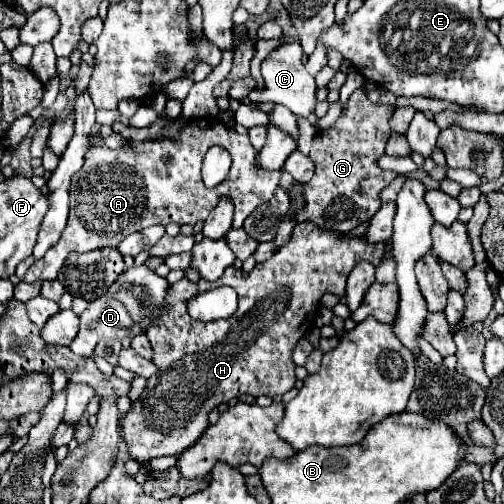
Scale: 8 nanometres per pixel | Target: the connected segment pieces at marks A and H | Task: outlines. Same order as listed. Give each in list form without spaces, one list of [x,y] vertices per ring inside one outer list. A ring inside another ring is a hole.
[[[204,117],[184,125],[174,139],[154,139],[154,141],[128,141],[120,149],[90,147],[84,159],[84,167],[72,177],[70,187],[70,217],[62,231],[60,241],[36,261],[24,279],[28,283],[56,279],[64,259],[70,251],[92,251],[96,247],[118,247],[120,241],[150,225],[168,223],[190,223],[196,225],[204,221],[208,213],[218,205],[220,197],[228,197],[234,203],[232,227],[240,229],[246,217],[262,203],[268,203],[278,187],[282,171],[272,171],[272,175],[260,175],[252,167],[256,159],[256,149],[248,141],[248,135],[236,133],[234,127],[218,121],[216,117]],[[212,145],[220,145],[232,153],[232,169],[226,181],[214,189],[206,189],[200,169],[206,151]],[[170,157],[170,163],[162,159]]]
[[[298,223],[294,227],[290,241],[280,249],[276,249],[276,253],[268,261],[256,263],[256,267],[250,273],[244,273],[242,269],[230,265],[226,267],[224,275],[214,283],[204,279],[192,283],[190,279],[184,277],[178,283],[170,285],[172,303],[168,303],[168,311],[164,311],[164,319],[160,319],[160,323],[154,323],[150,331],[146,331],[146,337],[150,337],[152,351],[154,351],[152,363],[158,367],[156,379],[148,379],[142,395],[136,401],[132,401],[130,411],[124,415],[124,419],[120,419],[124,441],[128,445],[128,455],[134,461],[138,461],[144,469],[148,469],[148,463],[156,457],[182,455],[186,449],[190,449],[208,429],[208,413],[216,405],[228,403],[230,399],[236,399],[240,395],[276,397],[290,391],[296,383],[296,375],[294,375],[296,365],[292,361],[292,351],[298,339],[312,329],[316,321],[312,317],[318,311],[320,297],[324,293],[334,293],[342,297],[346,293],[346,277],[352,271],[352,267],[362,259],[378,267],[384,251],[390,247],[392,247],[390,243],[370,245],[366,243],[364,237],[342,241],[340,233],[324,231],[314,223]],[[220,285],[230,285],[236,289],[238,293],[236,313],[222,321],[210,321],[210,323],[194,321],[188,315],[186,301],[206,289],[214,289]]]

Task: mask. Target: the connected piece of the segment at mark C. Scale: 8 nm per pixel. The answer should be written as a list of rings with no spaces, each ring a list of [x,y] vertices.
[[[298,41],[282,43],[278,49],[274,49],[262,61],[262,79],[264,79],[264,87],[254,89],[250,93],[250,101],[254,101],[254,103],[272,101],[272,103],[288,107],[294,115],[304,117],[304,119],[308,119],[310,113],[314,113],[314,109],[316,109],[316,81],[302,65],[302,45]]]

